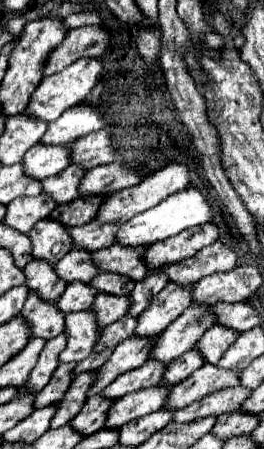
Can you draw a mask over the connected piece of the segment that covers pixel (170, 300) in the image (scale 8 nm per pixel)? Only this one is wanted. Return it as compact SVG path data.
M169 283L139 315L135 333L141 337L153 337L165 331L165 327L191 305L191 295L193 287L173 287L173 283Z

